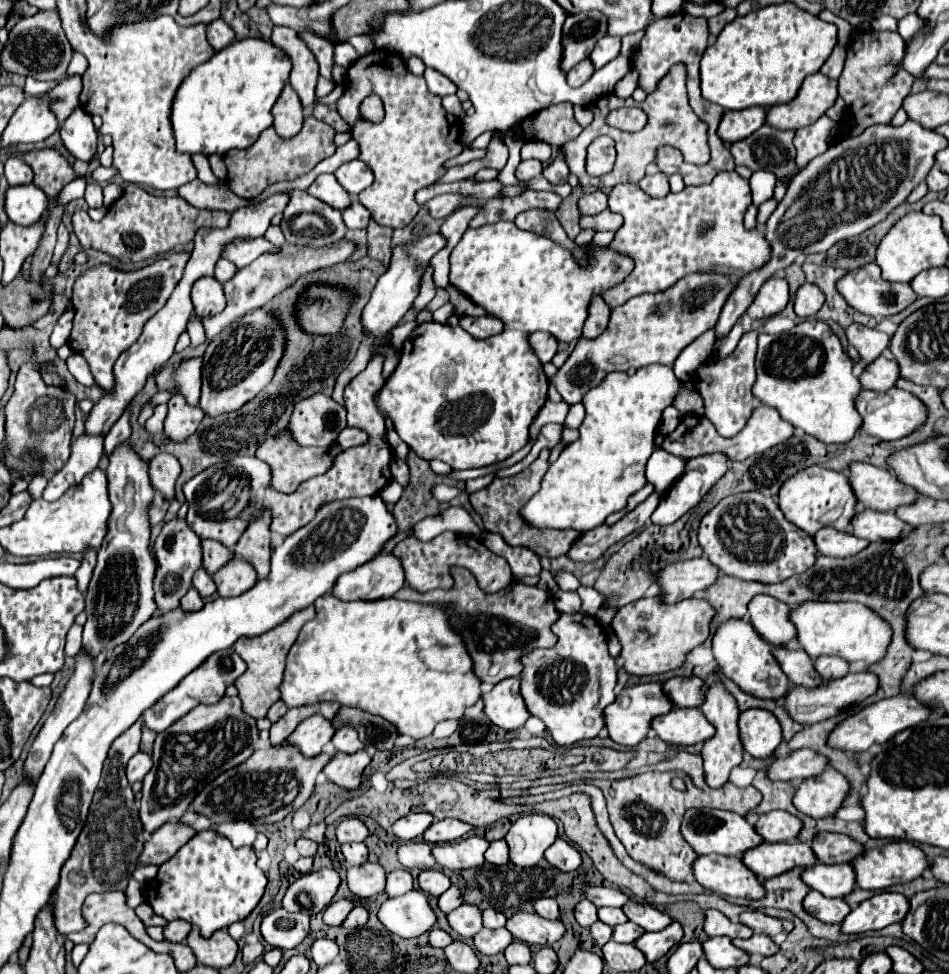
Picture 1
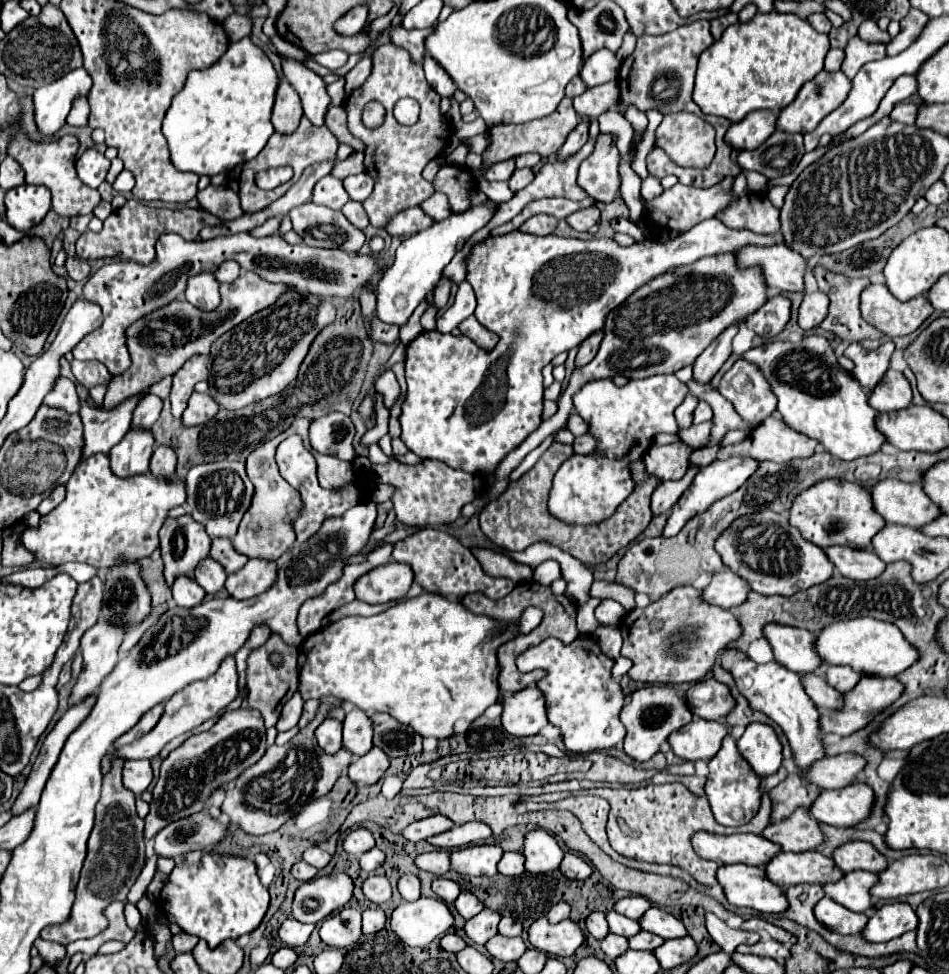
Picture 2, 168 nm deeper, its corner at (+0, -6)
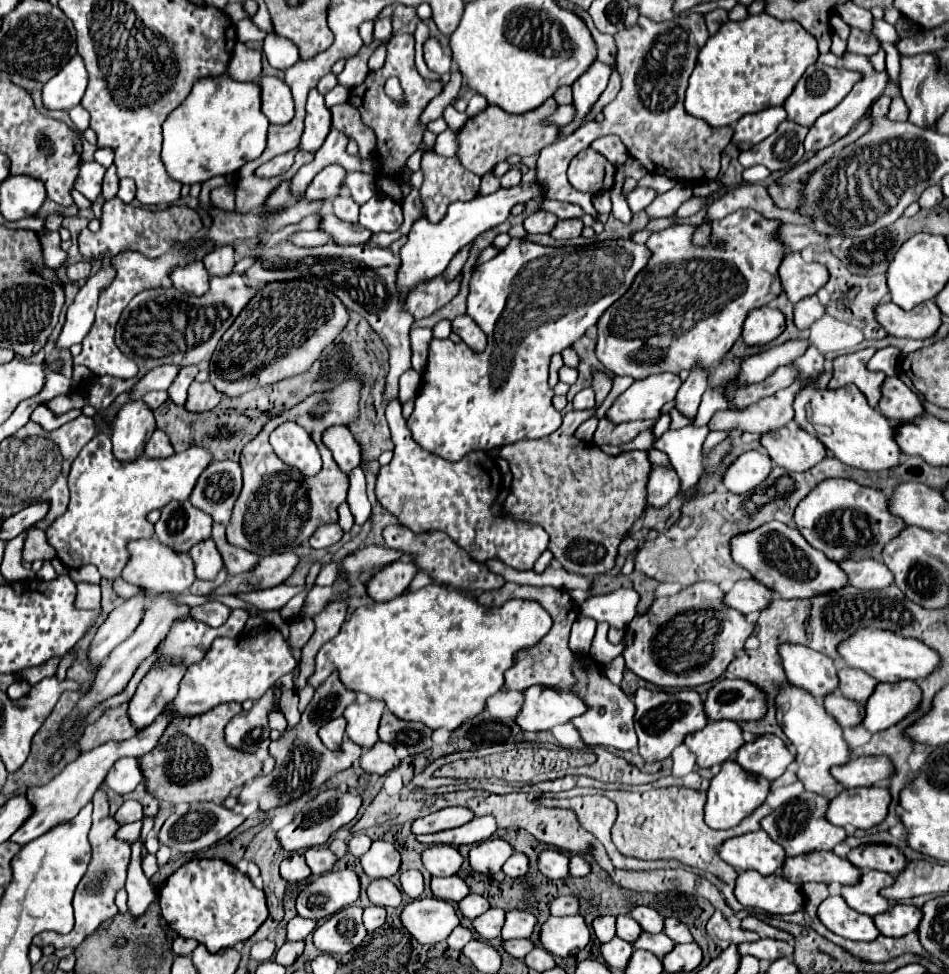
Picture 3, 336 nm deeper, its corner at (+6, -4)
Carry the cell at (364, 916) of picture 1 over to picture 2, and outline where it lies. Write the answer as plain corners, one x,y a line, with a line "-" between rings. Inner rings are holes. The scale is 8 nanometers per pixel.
367,908
363,912
363,934
375,934
385,926
385,912
379,908

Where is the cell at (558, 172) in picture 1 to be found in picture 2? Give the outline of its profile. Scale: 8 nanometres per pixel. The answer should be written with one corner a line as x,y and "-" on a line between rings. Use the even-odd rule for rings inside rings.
579,120
579,124
577,124
577,128
567,136
567,140
565,140
565,144
557,150
557,154
555,154
555,158
557,160
565,160
565,158
569,158
569,156
573,156
585,142
589,140
589,124
587,122
581,122

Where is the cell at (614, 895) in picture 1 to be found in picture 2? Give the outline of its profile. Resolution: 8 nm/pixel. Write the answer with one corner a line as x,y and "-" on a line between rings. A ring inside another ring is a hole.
627,896
627,898
621,898
619,902
615,902
613,910
631,918
631,920
639,920
643,910
647,910
651,906
651,902
647,902
645,898
641,896

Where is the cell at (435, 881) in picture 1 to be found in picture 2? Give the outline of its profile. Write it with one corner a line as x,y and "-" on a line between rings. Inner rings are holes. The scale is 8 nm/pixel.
435,878
433,884
431,884
431,890
441,898
445,900
447,904
451,904
457,896
459,896
459,884
453,882
453,880
445,880
445,878

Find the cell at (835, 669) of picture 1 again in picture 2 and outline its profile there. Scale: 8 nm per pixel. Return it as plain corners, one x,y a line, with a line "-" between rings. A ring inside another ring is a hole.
829,666
825,672
827,684
833,686
839,692
849,692
861,678
859,672
847,668
847,666

